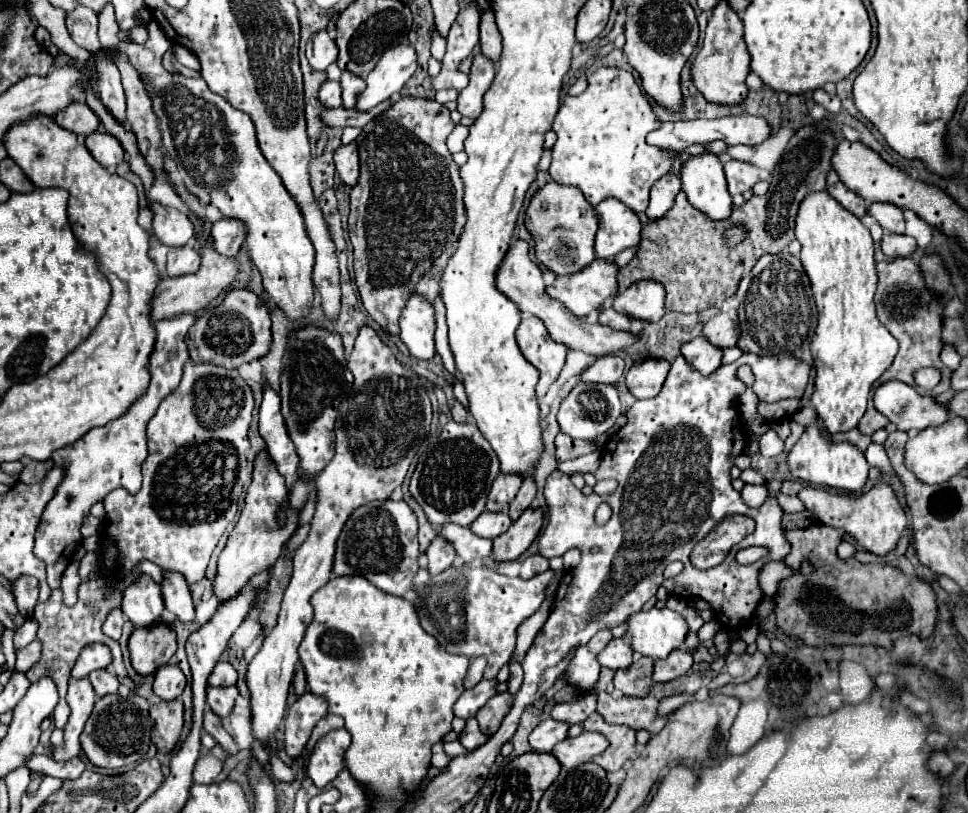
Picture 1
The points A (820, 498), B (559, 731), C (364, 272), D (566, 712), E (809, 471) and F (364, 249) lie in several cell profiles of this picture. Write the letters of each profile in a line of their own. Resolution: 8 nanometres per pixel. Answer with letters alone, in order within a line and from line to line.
A
B
C F
D
E

